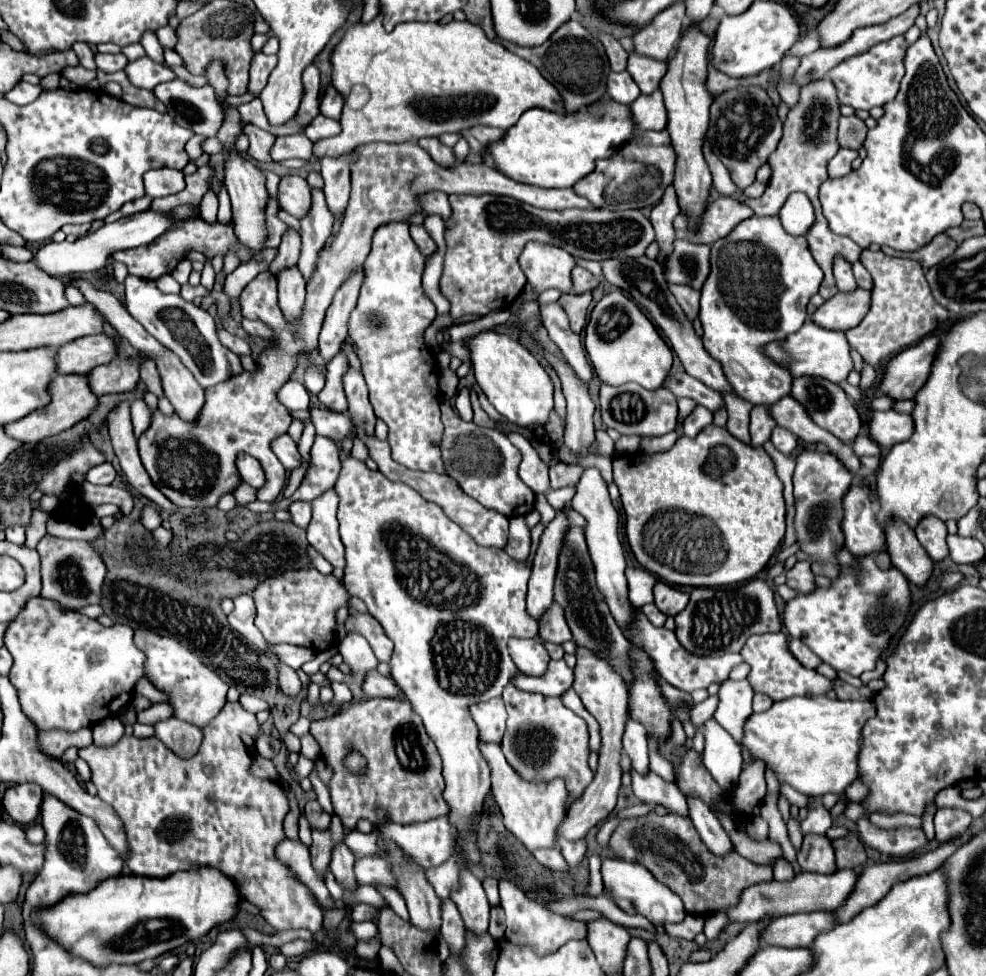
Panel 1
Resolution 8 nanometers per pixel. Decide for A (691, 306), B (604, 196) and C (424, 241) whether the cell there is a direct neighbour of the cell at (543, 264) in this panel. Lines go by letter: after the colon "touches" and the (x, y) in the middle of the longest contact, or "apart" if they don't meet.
A: apart
B: apart
C: apart

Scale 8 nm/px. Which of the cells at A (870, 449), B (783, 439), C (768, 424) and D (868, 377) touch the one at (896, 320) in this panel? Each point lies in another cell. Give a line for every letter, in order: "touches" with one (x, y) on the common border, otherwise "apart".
A: apart
B: apart
C: apart
D: touches (871, 366)

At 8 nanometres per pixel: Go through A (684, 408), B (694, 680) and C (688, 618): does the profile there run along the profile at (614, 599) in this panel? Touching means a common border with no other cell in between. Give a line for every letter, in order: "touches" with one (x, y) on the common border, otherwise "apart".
A: apart
B: touches (633, 623)
C: apart

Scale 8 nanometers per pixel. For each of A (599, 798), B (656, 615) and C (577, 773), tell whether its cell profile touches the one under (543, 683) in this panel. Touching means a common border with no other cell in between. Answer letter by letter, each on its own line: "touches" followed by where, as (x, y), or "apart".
A: touches (574, 676)
B: apart
C: touches (534, 692)

